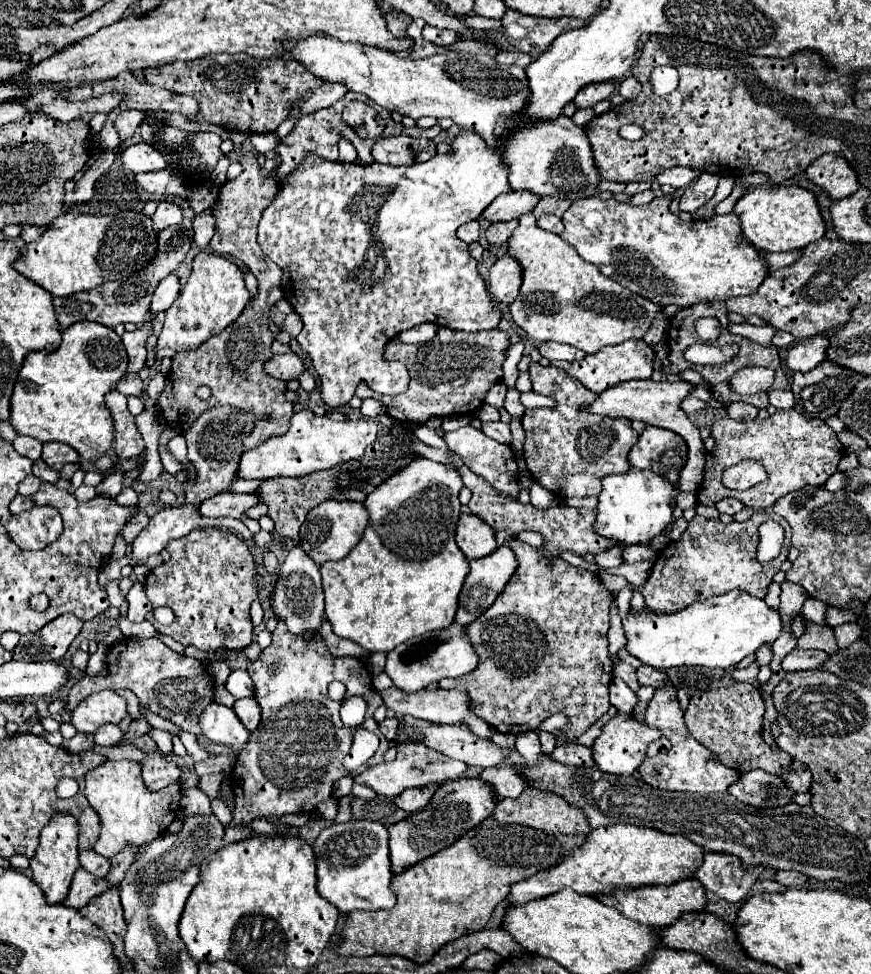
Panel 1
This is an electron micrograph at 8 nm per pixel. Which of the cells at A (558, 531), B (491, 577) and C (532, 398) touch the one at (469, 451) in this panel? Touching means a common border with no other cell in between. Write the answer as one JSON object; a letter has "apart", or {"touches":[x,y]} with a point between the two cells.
{"A":{"touches":[489,482]},"B":"apart","C":"apart"}

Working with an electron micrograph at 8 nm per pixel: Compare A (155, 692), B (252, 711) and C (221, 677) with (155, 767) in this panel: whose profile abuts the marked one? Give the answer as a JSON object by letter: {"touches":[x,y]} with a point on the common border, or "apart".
{"A":"apart","B":"apart","C":"apart"}

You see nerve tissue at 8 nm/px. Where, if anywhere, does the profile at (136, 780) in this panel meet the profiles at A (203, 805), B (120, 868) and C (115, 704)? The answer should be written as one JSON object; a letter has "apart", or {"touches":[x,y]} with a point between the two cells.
{"A":{"touches":[180,802]},"B":{"touches":[122,850]},"C":"apart"}

